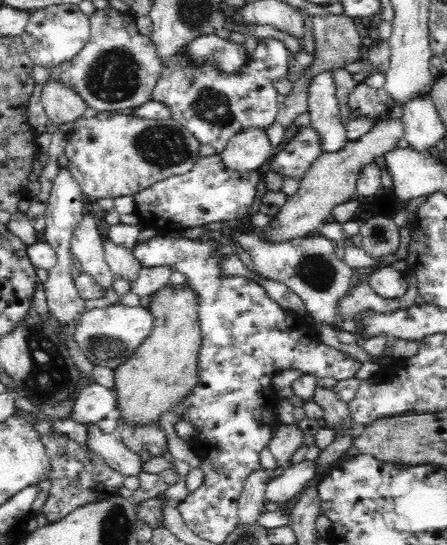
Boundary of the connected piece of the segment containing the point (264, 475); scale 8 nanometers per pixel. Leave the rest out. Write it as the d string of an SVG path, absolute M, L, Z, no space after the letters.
M277 467L275 470L267 470L265 468L251 471L251 475L247 476L244 482L244 489L238 503L238 527L251 526L257 523L257 519L262 514L261 511L265 506L267 485L283 474L285 468Z

